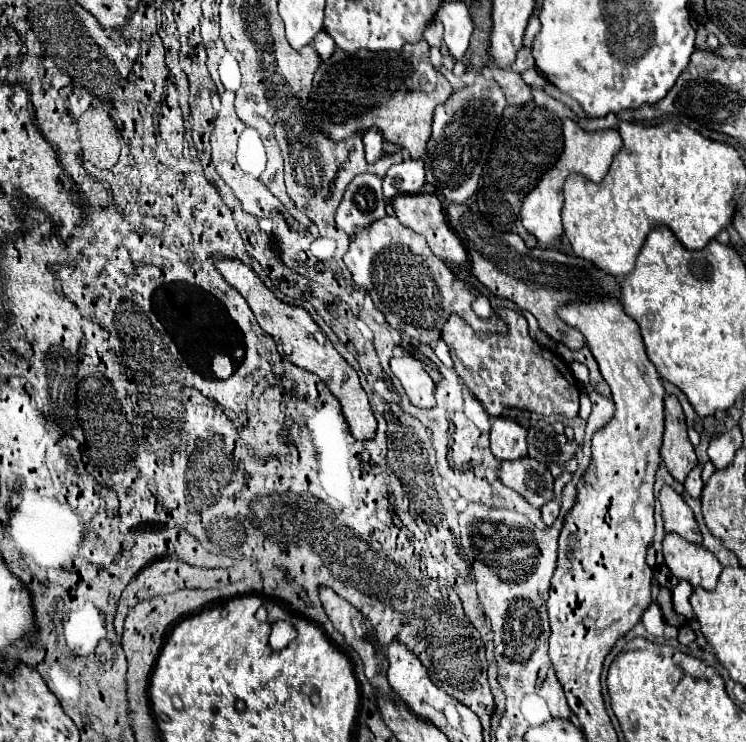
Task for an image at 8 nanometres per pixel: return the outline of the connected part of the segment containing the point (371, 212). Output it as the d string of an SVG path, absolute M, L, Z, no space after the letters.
M357 174L345 190L345 196L337 208L335 222L347 234L357 226L369 226L385 216L385 196L381 190L381 178L375 174Z

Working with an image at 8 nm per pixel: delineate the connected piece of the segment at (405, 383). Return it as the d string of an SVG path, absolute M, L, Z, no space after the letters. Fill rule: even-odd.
M403 354L391 358L391 372L401 382L405 394L411 404L417 408L433 408L435 406L435 384L431 376L425 372L421 360L411 354Z

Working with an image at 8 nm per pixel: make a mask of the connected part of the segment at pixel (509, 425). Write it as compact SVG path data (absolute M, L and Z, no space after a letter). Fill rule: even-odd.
M491 416L491 452L497 460L517 460L527 454L527 430L513 418Z

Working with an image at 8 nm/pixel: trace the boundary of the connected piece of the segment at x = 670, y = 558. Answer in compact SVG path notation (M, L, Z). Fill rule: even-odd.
M667 532L663 540L663 556L671 574L679 580L691 582L691 586L703 586L713 590L723 570L717 556L701 544L687 542L675 532Z

